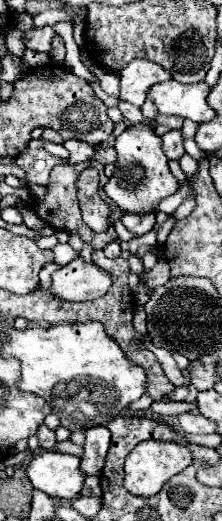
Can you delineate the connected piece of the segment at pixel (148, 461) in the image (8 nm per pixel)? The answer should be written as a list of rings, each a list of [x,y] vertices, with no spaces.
[[[142,441],[134,447],[134,451],[126,457],[126,477],[124,487],[132,495],[140,497],[152,497],[156,495],[162,485],[176,473],[180,473],[193,462],[189,449],[184,445],[178,445],[174,441]]]

